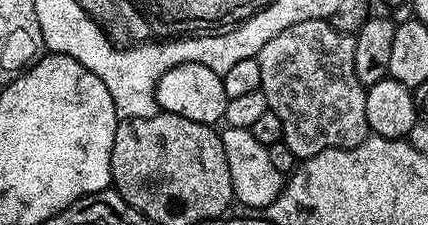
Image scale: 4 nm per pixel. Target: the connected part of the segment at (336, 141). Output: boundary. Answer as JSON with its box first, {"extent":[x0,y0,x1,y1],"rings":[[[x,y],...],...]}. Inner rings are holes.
{"extent":[255,18,369,160],"rings":[[[307,18],[298,24],[290,24],[274,40],[266,40],[255,59],[262,68],[260,90],[266,96],[268,108],[282,120],[284,143],[294,152],[297,160],[314,156],[323,150],[349,150],[362,144],[369,137],[366,120],[365,87],[354,72],[355,37],[351,33],[335,30],[328,20]]]}

